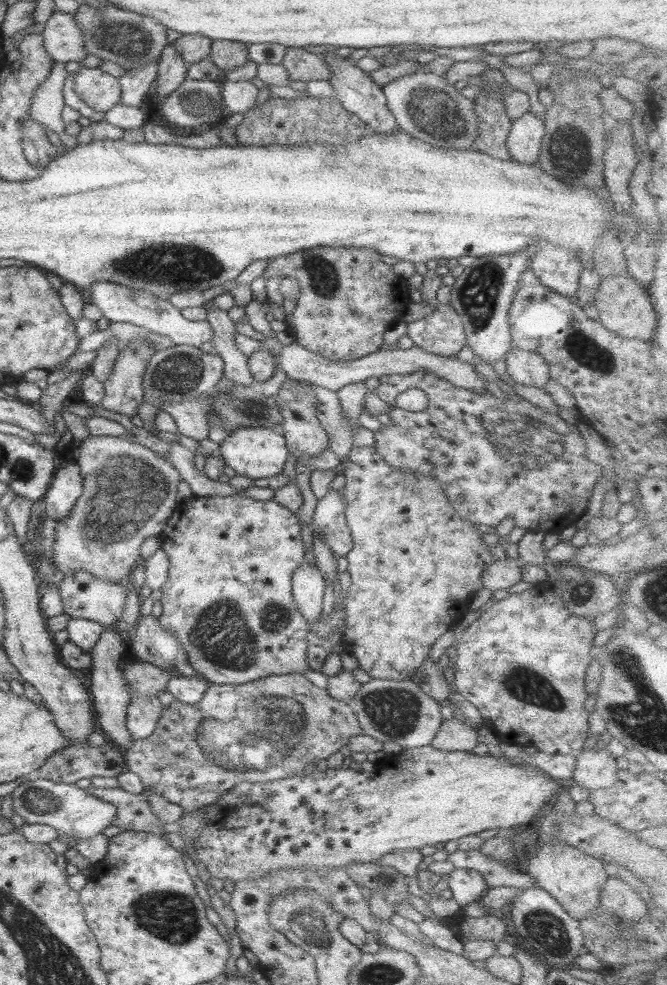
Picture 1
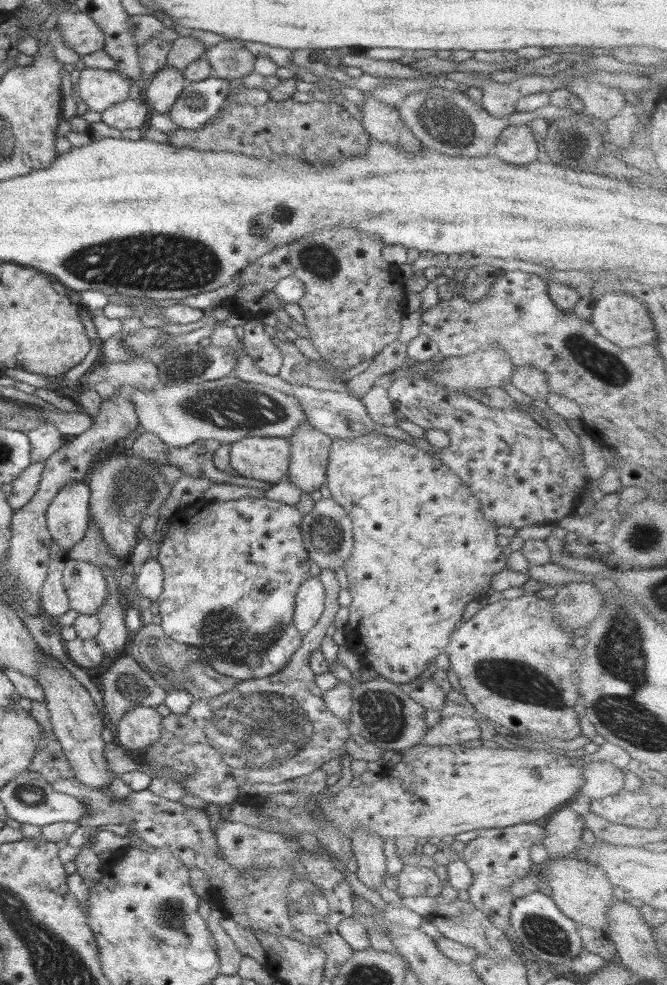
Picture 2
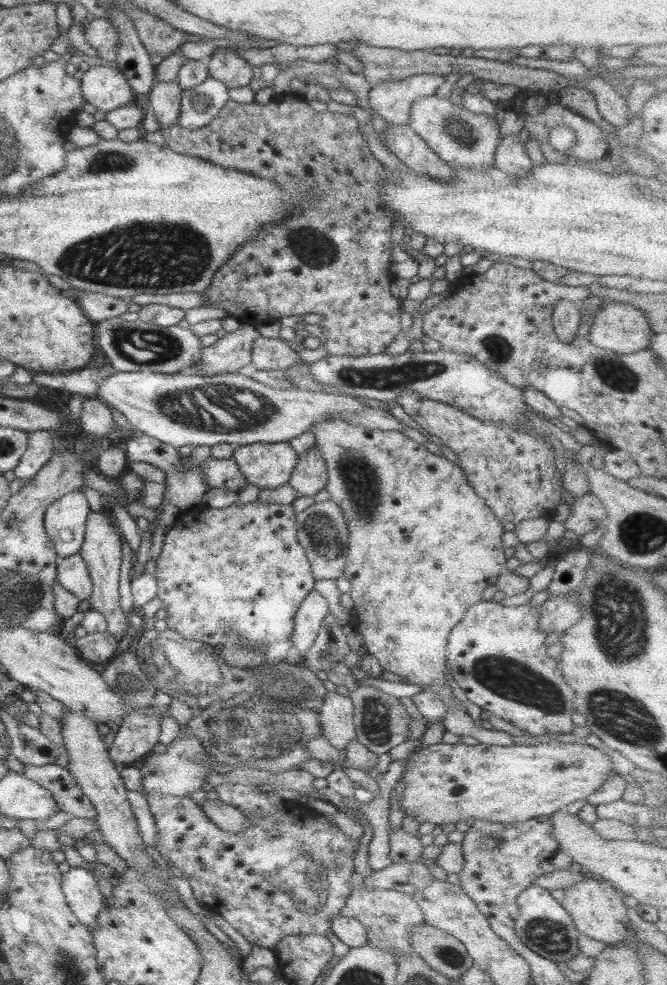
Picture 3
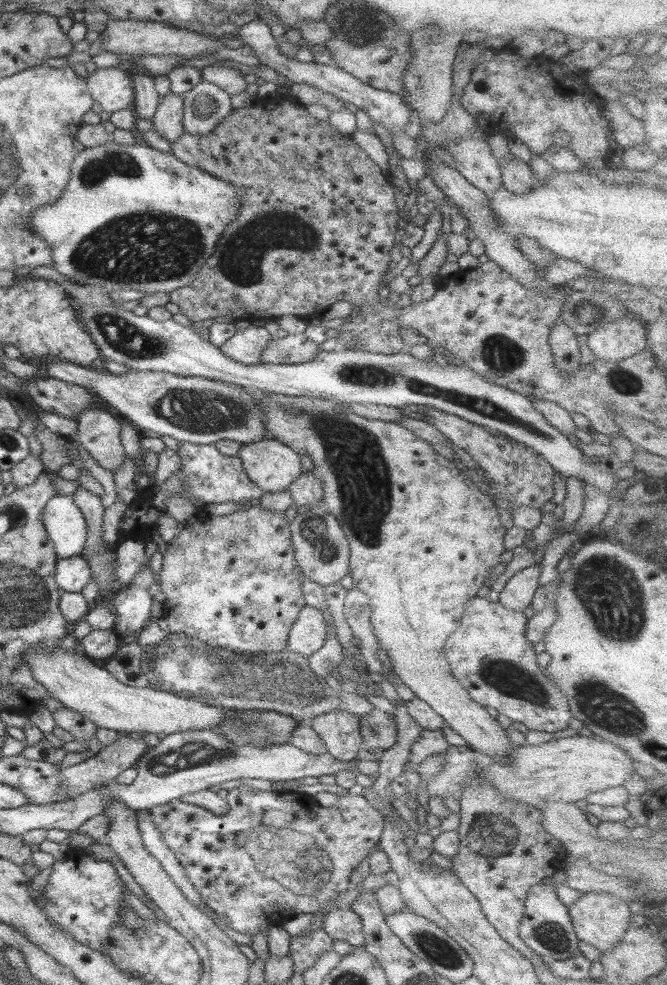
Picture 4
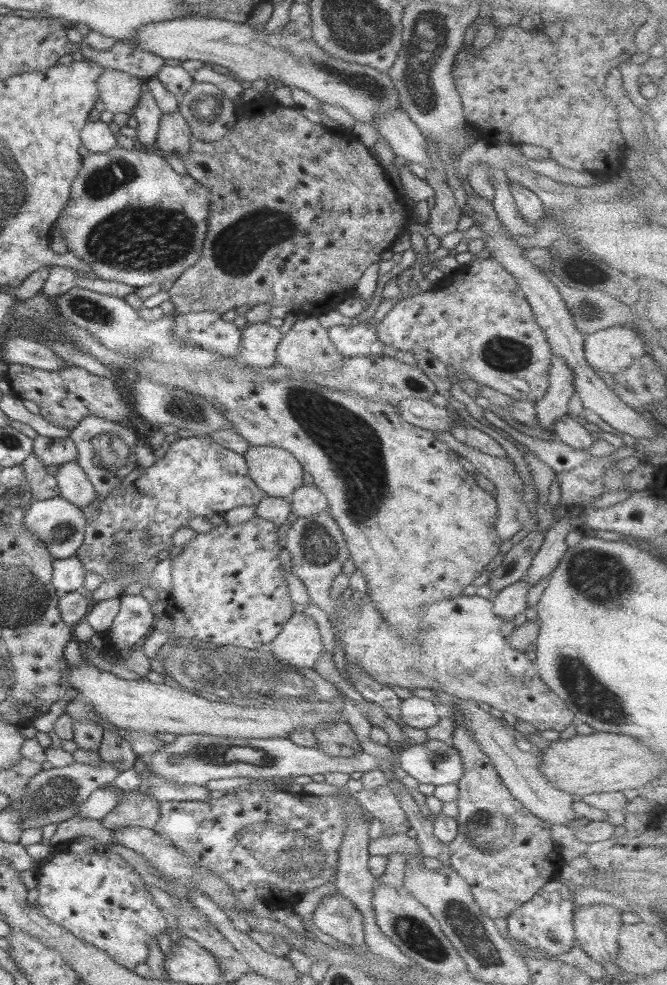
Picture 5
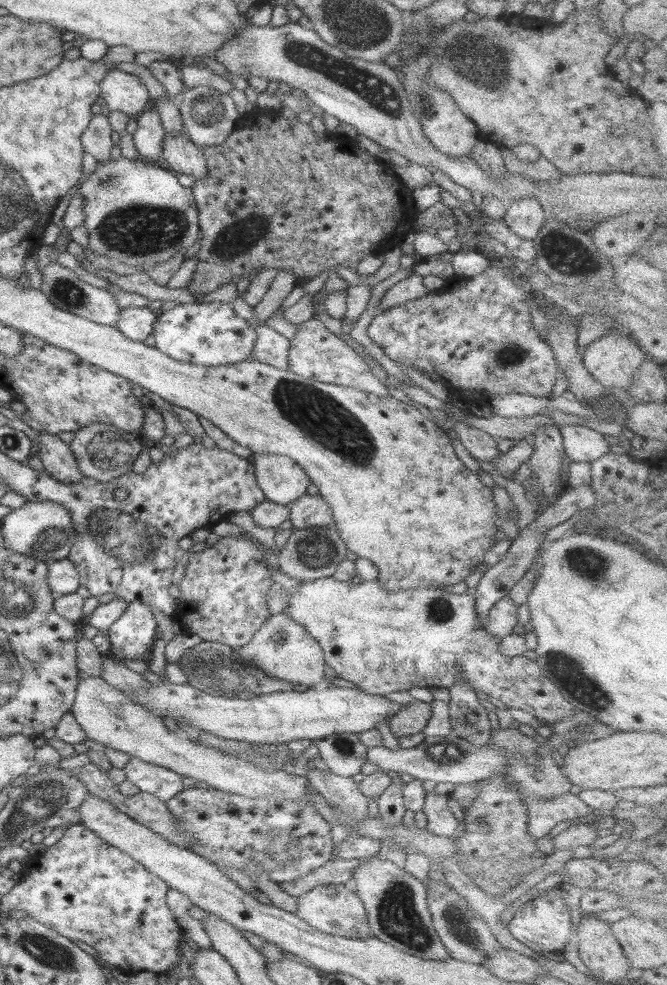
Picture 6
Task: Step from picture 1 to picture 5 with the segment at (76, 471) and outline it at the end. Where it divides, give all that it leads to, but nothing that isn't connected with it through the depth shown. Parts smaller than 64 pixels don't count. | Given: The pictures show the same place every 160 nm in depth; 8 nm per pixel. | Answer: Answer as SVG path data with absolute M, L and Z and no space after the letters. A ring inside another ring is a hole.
M57 496L45 500L31 500L23 518L24 526L36 535L49 550L54 559L74 557L85 538L87 520L82 509Z

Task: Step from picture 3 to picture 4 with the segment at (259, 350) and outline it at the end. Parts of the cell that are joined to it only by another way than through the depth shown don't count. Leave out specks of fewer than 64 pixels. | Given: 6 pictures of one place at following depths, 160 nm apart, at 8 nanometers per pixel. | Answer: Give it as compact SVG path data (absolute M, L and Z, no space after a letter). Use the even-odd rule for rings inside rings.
M304 333L289 334L287 337L274 337L264 345L260 358L262 363L293 365L308 362L320 352Z

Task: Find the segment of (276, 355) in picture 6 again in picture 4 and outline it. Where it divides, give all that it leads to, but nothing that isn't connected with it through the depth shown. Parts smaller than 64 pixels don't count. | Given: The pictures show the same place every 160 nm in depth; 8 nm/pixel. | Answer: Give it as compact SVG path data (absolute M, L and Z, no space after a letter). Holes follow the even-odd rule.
M251 325L244 330L238 329L219 349L236 362L256 365L261 363L260 355L264 345L274 337L266 331L264 326Z

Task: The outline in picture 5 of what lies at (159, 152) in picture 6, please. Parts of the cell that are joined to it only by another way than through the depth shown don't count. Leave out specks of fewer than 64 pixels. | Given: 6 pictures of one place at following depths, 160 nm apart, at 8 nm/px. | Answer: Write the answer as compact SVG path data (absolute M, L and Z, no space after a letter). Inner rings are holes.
M146 89L140 93L139 101L133 108L132 114L138 122L136 139L143 144L143 148L150 149L152 143L157 140L159 120L163 115L152 93Z

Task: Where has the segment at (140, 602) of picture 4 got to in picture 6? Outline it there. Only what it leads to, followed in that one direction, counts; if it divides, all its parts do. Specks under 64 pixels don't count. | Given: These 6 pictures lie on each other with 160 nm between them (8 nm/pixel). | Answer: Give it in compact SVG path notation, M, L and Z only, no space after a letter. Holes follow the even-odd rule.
M129 602L122 616L109 628L110 647L108 652L119 659L148 661L158 634L158 626L150 606L139 602Z

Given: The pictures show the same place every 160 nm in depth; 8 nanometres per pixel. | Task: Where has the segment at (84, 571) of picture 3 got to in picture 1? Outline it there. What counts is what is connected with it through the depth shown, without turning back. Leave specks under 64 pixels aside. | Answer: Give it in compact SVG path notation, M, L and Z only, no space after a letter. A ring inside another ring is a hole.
M71 570L66 572L59 583L59 591L63 604L63 613L72 619L86 619L100 623L103 627L119 627L122 623L122 612L126 602L126 591L118 583L97 578L91 572Z

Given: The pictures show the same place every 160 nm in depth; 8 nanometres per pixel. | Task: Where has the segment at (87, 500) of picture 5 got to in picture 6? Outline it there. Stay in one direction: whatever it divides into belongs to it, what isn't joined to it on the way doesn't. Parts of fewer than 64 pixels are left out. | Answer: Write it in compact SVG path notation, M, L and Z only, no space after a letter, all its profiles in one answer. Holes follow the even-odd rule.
M37 431L39 449L37 456L42 460L44 471L64 484L78 484L83 479L69 443L55 434Z

